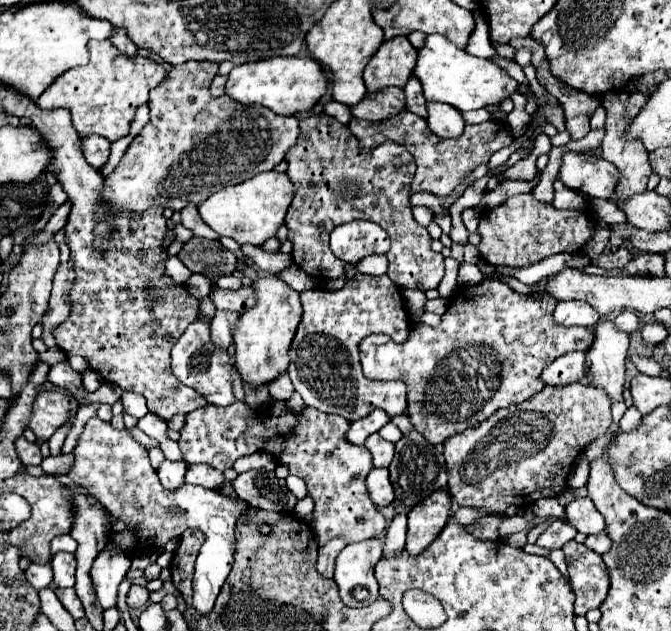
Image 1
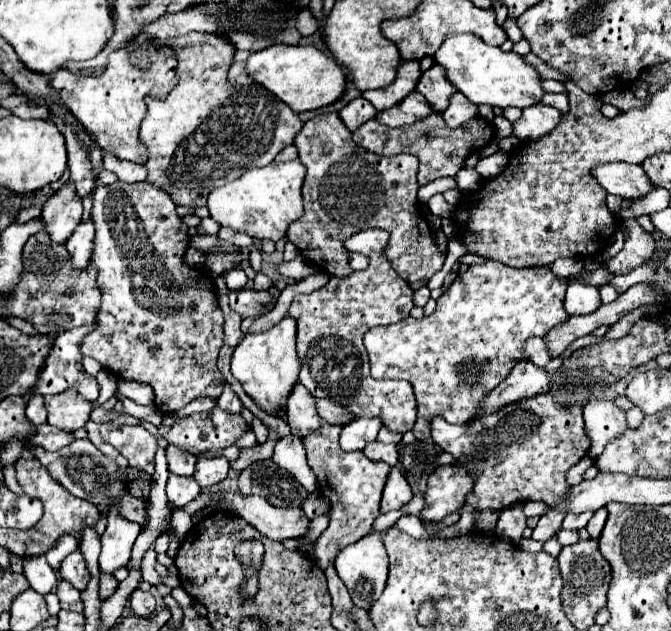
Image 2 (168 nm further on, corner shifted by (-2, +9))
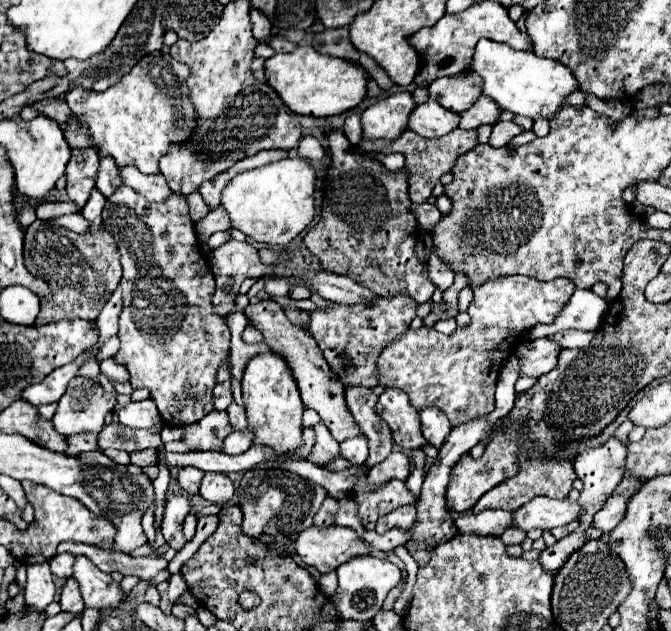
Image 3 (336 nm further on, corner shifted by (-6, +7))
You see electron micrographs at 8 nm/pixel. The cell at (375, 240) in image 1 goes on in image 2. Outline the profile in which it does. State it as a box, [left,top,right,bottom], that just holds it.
[289,228,417,432]

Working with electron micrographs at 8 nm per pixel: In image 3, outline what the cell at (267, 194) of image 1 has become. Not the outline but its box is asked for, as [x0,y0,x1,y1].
[221,158,317,246]

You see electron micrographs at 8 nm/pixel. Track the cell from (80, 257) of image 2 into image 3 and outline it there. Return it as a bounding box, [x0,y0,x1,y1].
[81,188,105,232]

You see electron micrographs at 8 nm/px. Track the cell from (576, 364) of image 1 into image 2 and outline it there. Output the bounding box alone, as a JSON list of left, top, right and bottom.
[477,360,553,416]

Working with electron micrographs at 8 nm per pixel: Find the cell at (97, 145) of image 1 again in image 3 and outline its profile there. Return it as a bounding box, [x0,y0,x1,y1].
[121,166,173,202]

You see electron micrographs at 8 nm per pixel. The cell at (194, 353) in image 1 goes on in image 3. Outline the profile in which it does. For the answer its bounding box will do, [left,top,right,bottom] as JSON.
[227,402,247,430]

